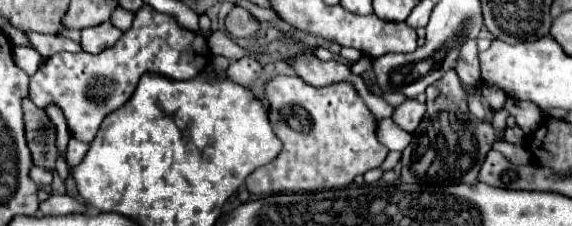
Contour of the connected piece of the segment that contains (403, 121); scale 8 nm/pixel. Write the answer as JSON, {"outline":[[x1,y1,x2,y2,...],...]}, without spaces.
{"outline":[[406,100,406,102,402,102,402,104,394,110,392,120,394,120,400,128,404,128,406,132,412,134,412,132,416,130,416,126,420,124,424,112,426,112,426,104,420,104,418,100]]}

